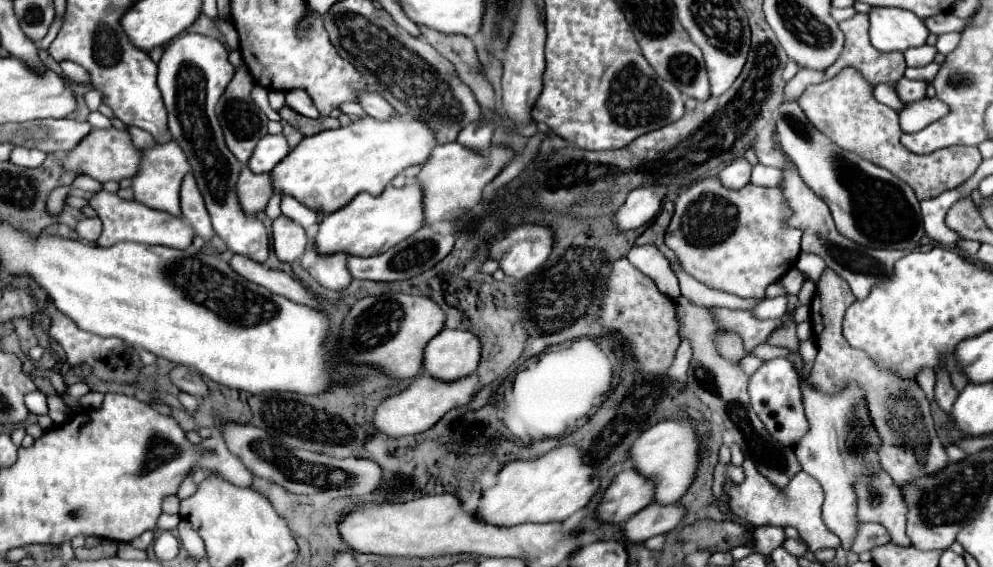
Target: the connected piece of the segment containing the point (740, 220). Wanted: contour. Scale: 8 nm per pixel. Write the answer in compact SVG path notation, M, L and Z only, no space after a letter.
M708 177L684 189L666 229L666 245L676 253L686 273L710 289L738 297L764 299L766 287L778 281L796 263L800 229L788 225L788 201L780 189L748 183L742 189L724 189L720 177Z

